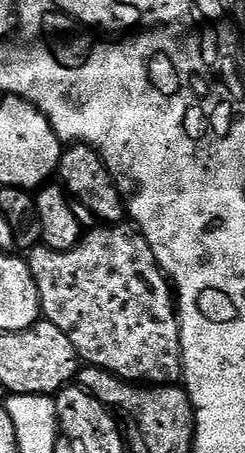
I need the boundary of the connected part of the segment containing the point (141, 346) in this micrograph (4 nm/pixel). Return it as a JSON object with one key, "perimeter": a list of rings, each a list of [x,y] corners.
{"perimeter":[[[124,222],[121,224],[103,224],[95,226],[92,230],[84,231],[83,238],[73,250],[58,252],[52,248],[36,246],[30,249],[29,263],[31,273],[37,282],[39,291],[39,307],[42,315],[51,321],[53,326],[57,326],[73,342],[75,349],[79,351],[80,361],[86,362],[92,368],[103,368],[106,372],[112,372],[115,376],[120,376],[123,380],[132,382],[142,382],[147,386],[175,386],[183,379],[183,347],[179,341],[179,317],[177,315],[177,304],[173,299],[173,288],[168,277],[160,268],[149,242],[143,237],[143,233],[135,227],[134,223]]]}

